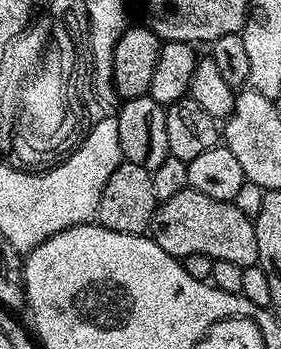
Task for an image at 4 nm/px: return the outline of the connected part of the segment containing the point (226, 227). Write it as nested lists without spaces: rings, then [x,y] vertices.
[[[190,187],[173,195],[173,199],[156,204],[149,236],[157,243],[157,247],[161,247],[161,251],[180,259],[189,255],[209,255],[212,261],[237,263],[244,267],[257,262],[257,235],[255,234],[254,220],[243,215],[234,201],[209,199],[209,195],[201,195],[201,191]]]

